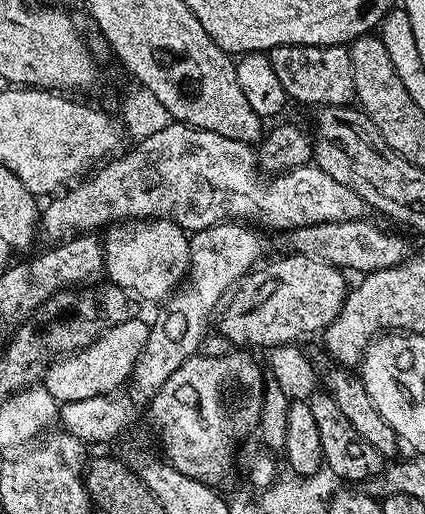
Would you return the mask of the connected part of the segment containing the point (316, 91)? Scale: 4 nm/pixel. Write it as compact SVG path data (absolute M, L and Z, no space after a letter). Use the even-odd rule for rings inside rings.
M275 47L267 52L274 74L282 81L282 89L289 100L300 103L316 103L326 107L343 107L356 97L354 69L350 69L348 47Z

